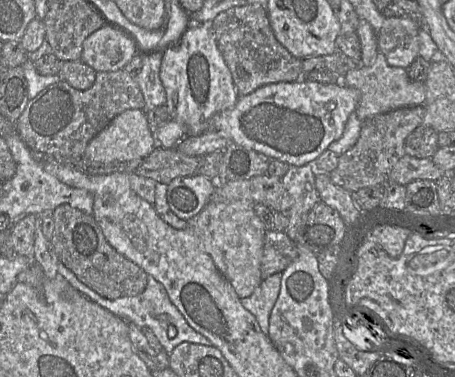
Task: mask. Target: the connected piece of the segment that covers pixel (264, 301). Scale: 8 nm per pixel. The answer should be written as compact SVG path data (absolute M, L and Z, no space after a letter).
M277 272L262 280L250 296L240 299L243 307L254 315L265 335L268 335L270 314L280 292L281 279L282 272Z

